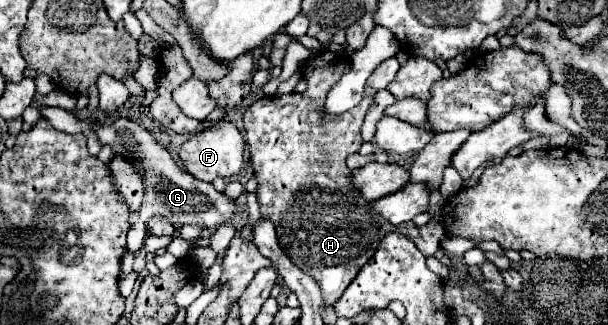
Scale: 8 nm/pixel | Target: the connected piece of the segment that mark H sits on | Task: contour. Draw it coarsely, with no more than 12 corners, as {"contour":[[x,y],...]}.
{"contour":[[349,56],[247,108],[261,216],[335,306],[383,218],[351,188],[375,92],[329,114]]}

